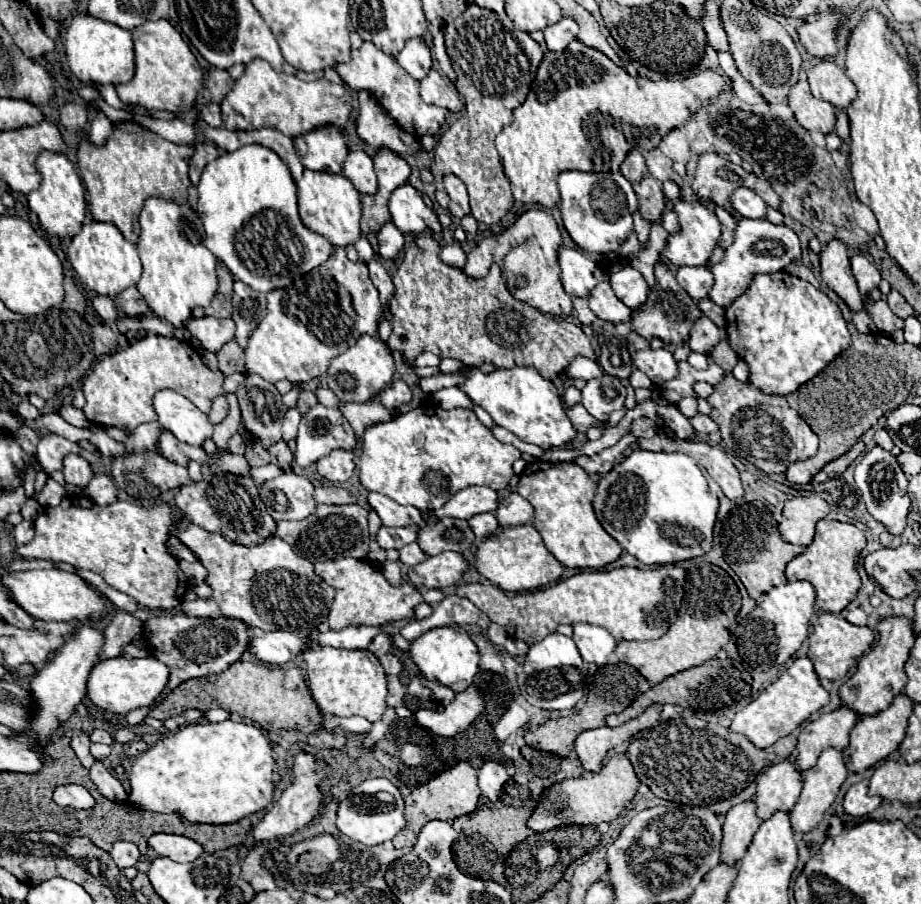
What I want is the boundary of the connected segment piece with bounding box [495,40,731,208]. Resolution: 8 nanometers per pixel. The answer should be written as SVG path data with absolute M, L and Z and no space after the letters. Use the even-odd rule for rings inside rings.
M573 40L561 54L545 52L527 100L513 110L513 122L495 138L497 152L511 182L513 198L523 204L553 208L560 201L557 178L563 170L619 172L621 162L631 150L655 150L671 130L685 124L695 112L729 90L729 82L719 76L715 68L705 68L685 80L651 80L647 76L629 76L625 68L617 66L603 52L589 48L579 40Z

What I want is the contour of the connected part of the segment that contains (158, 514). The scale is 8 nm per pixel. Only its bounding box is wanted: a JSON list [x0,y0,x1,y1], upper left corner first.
[15,494,189,610]

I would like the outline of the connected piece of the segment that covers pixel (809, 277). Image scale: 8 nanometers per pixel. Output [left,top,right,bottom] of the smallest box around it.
[785,264,821,288]

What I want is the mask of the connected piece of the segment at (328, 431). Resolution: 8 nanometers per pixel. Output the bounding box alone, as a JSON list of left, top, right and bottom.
[295,404,357,468]

